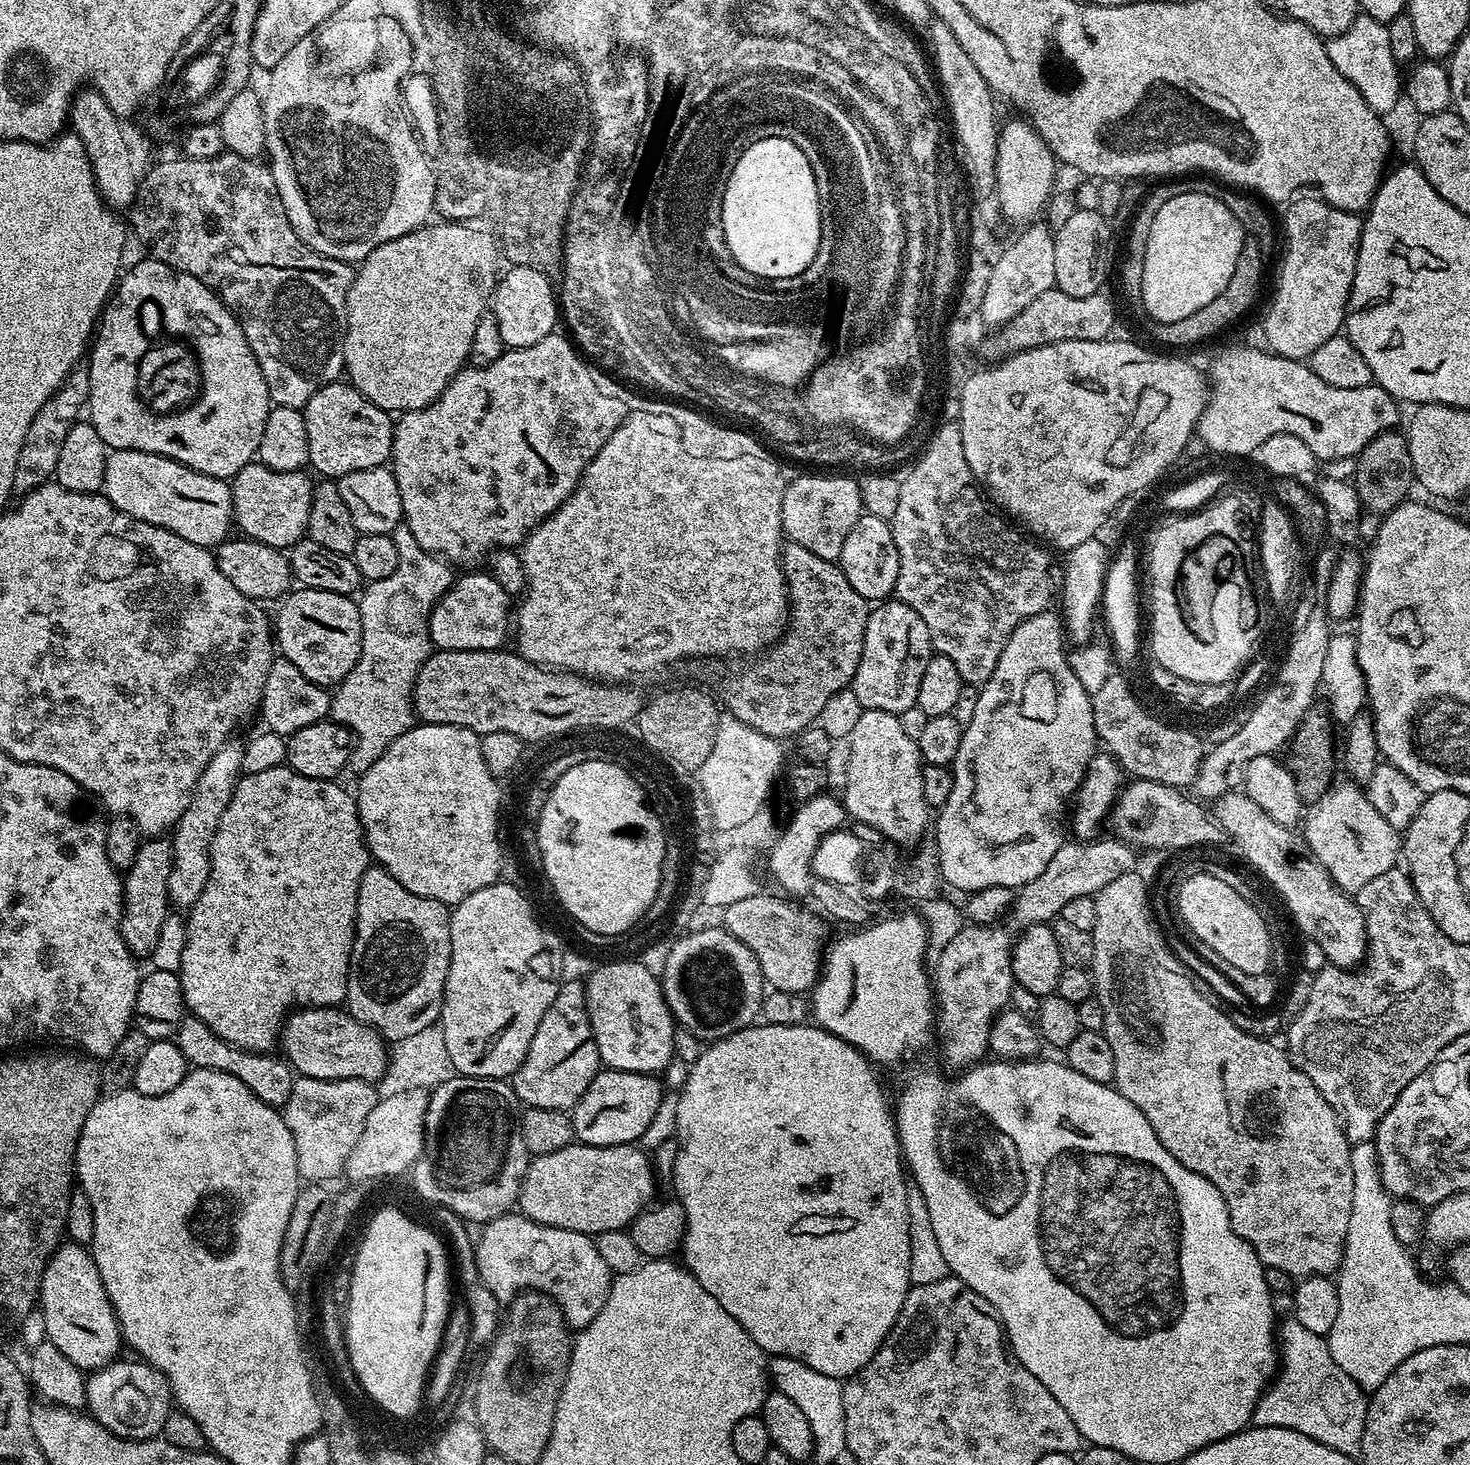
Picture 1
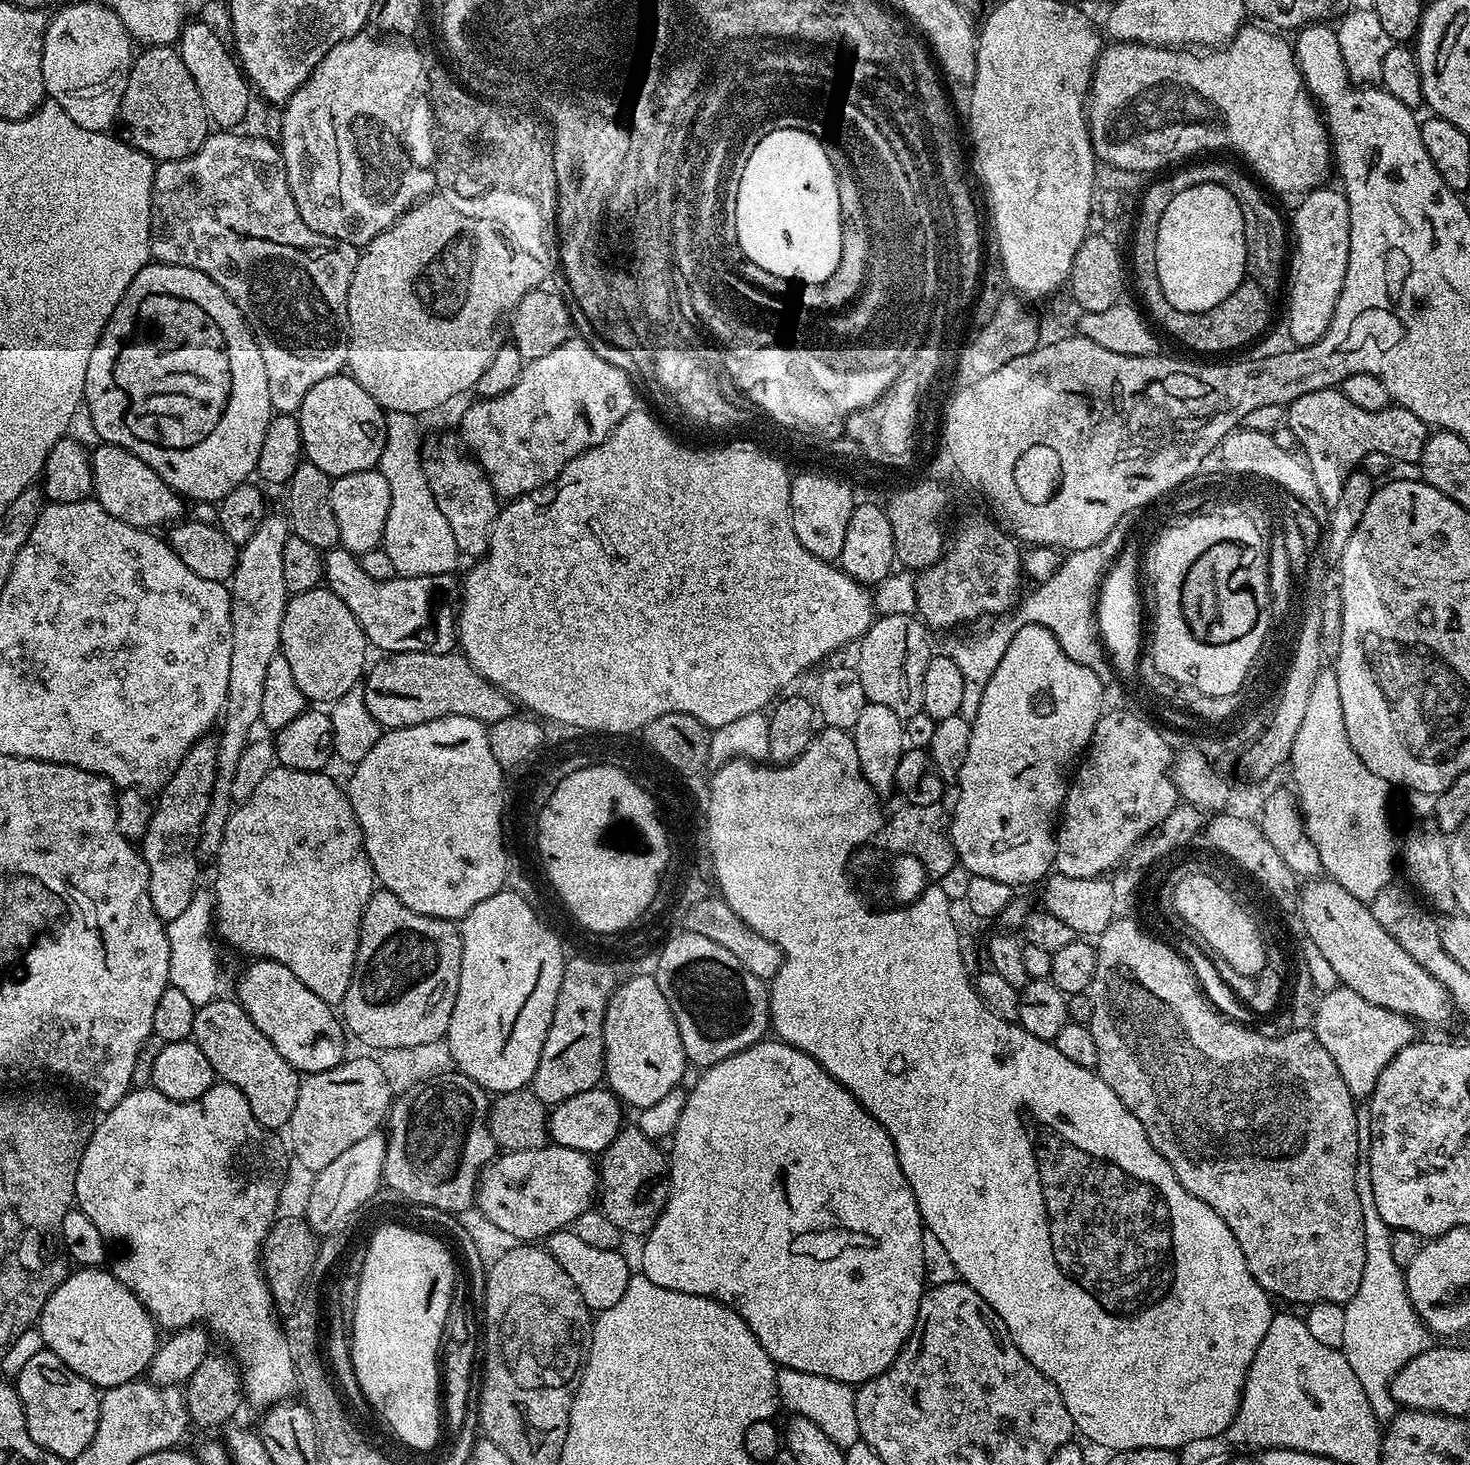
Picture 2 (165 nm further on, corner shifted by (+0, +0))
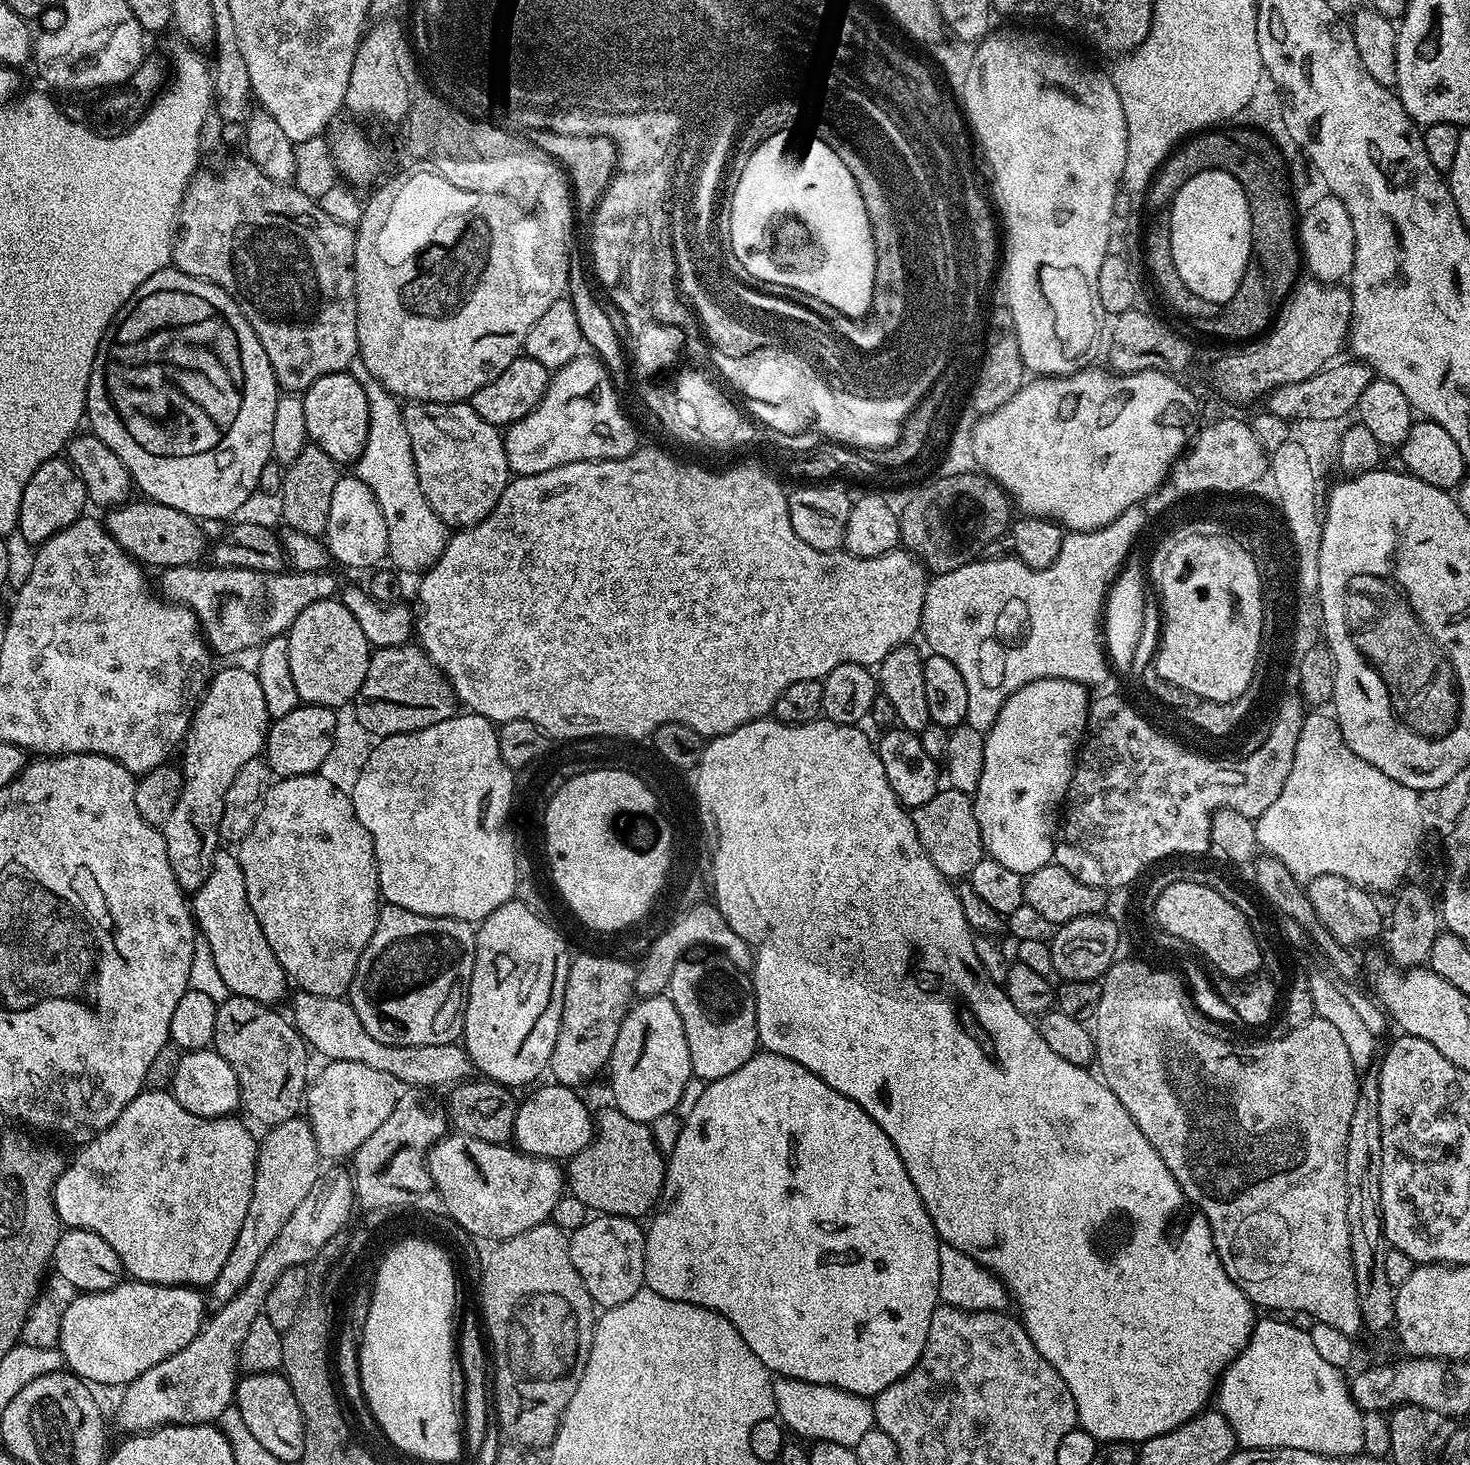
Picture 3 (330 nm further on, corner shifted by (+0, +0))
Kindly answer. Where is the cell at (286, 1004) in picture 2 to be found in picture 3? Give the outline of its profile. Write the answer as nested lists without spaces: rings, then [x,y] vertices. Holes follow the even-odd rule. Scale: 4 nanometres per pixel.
[[[216,851],[206,882],[202,882],[200,889],[191,897],[190,907],[196,927],[202,939],[210,942],[210,954],[214,954],[218,974],[222,982],[226,982],[231,995],[254,998],[254,1002],[262,1002],[269,1006],[279,1005],[279,1000],[284,995],[285,997],[289,995],[290,981],[282,970],[278,958],[274,958],[274,950],[270,950],[270,942],[266,942],[266,934],[262,934],[262,926],[258,926],[258,918],[254,918],[254,910],[250,910],[250,902],[246,898],[246,878],[242,878],[239,855],[232,853],[231,856],[224,851]]]

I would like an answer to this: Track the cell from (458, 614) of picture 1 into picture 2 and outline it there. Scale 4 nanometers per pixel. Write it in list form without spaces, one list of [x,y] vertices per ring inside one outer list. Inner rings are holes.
[[[342,546],[329,548],[323,553],[323,583],[342,602],[346,602],[346,610],[354,614],[358,626],[362,626],[364,637],[373,649],[381,648],[381,653],[394,652],[429,652],[430,654],[446,654],[453,651],[458,644],[458,605],[462,595],[462,584],[453,573],[434,574],[433,576],[398,576],[390,580],[375,580],[362,570],[357,553],[346,550]]]

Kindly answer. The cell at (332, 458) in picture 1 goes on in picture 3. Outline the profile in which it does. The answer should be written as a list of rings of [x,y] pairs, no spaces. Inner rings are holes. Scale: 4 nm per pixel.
[[[347,370],[326,374],[309,386],[303,398],[309,441],[326,450],[326,454],[330,454],[337,466],[355,465],[366,446],[370,430],[370,406],[360,383]]]

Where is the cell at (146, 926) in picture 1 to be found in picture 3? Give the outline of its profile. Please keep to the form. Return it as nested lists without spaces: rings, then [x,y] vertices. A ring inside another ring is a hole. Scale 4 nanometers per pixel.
[[[251,667],[224,668],[221,672],[219,669],[200,697],[192,725],[184,736],[182,794],[162,826],[170,870],[174,870],[174,878],[185,894],[195,894],[202,882],[206,882],[214,854],[222,844],[220,823],[226,790],[230,790],[230,782],[234,782],[238,770],[263,753],[269,727],[266,698],[255,671]]]

